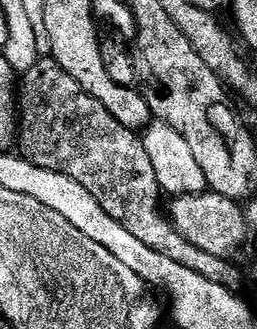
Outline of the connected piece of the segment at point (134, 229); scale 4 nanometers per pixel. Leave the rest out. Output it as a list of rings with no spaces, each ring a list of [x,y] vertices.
[[[45,56],[37,61],[29,70],[24,71],[22,80],[19,82],[19,146],[21,142],[20,157],[27,159],[31,164],[39,168],[47,168],[51,172],[59,172],[63,176],[71,176],[71,180],[76,180],[78,184],[83,184],[95,200],[111,216],[111,220],[119,220],[131,236],[136,236],[138,240],[143,240],[147,248],[155,248],[155,252],[160,252],[162,256],[168,256],[171,260],[183,264],[183,268],[191,268],[191,272],[199,272],[206,280],[211,280],[211,284],[219,284],[219,288],[227,288],[230,292],[240,295],[241,274],[232,265],[228,258],[211,256],[208,252],[202,252],[200,248],[195,248],[185,237],[173,226],[173,222],[168,213],[161,214],[157,209],[161,206],[163,191],[159,180],[155,180],[155,167],[151,164],[151,156],[147,156],[147,148],[144,141],[139,137],[138,131],[128,130],[95,96],[91,96],[58,62],[54,62],[52,57]]]

